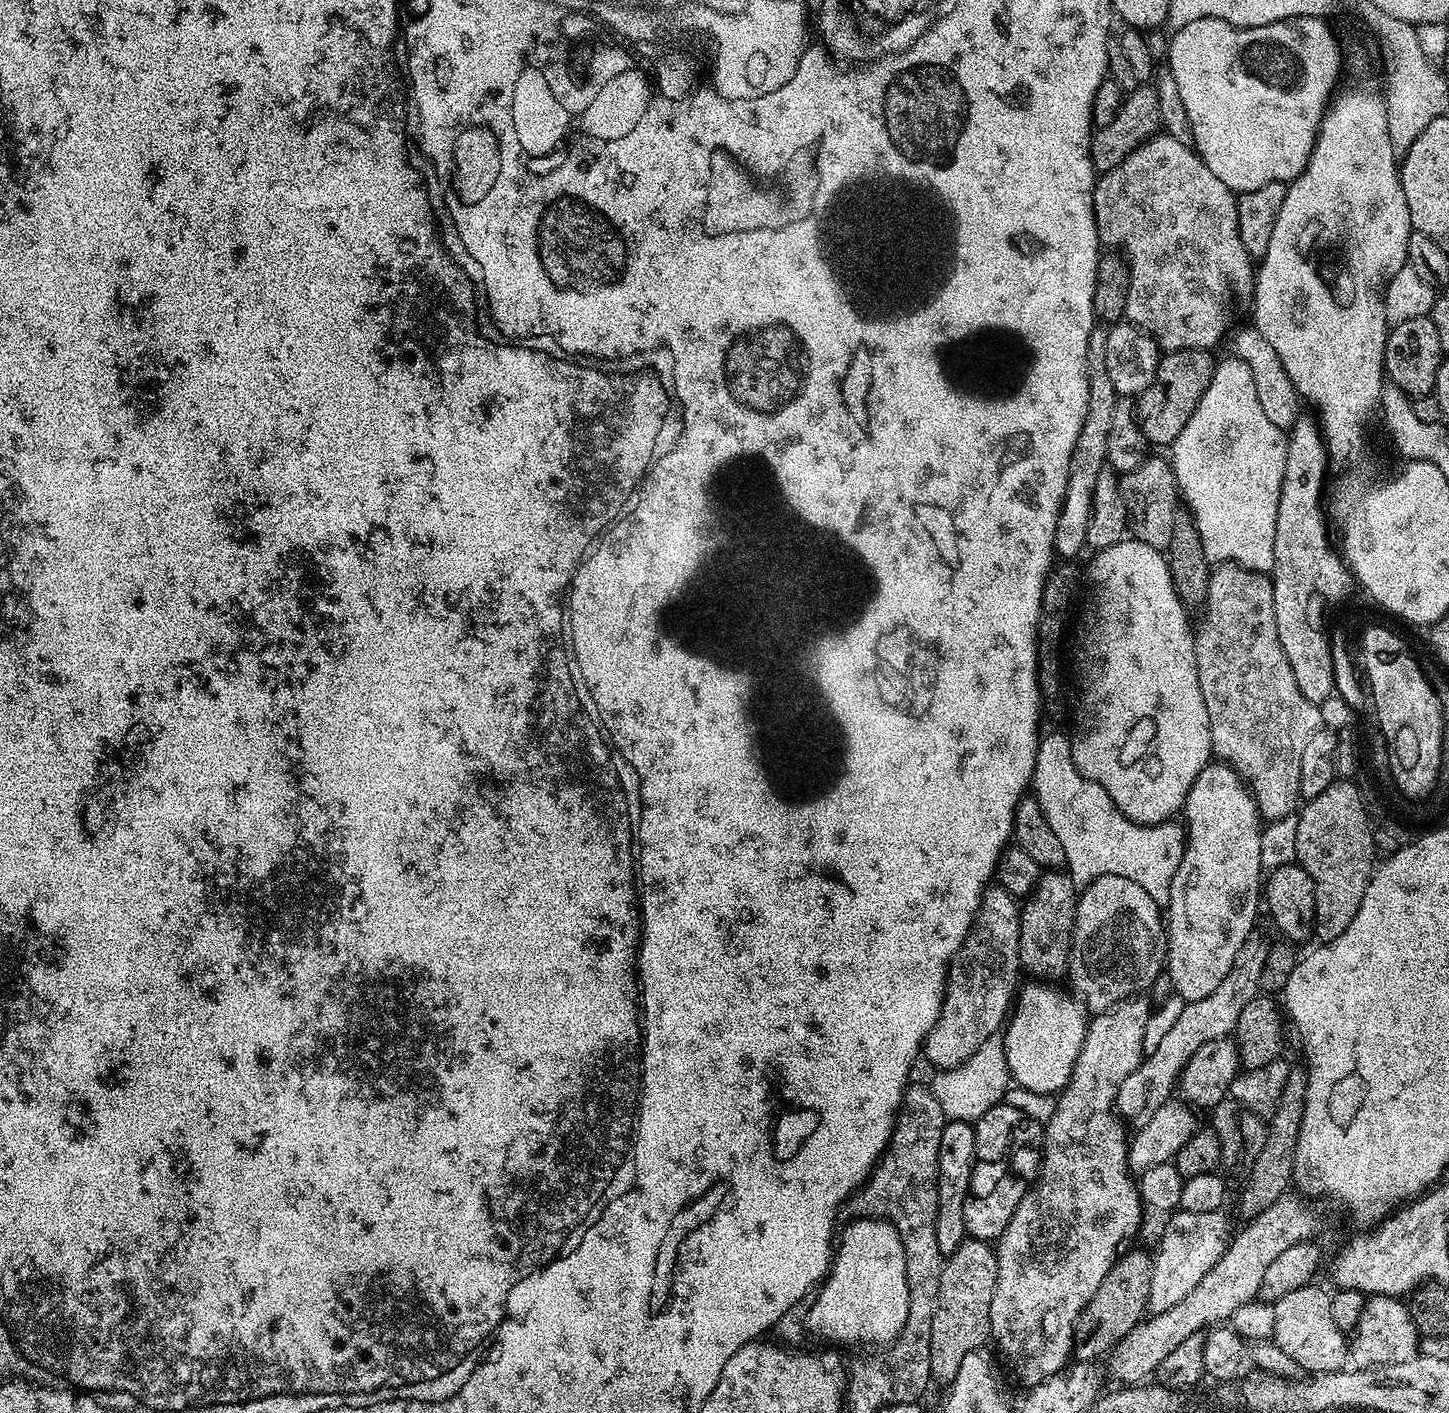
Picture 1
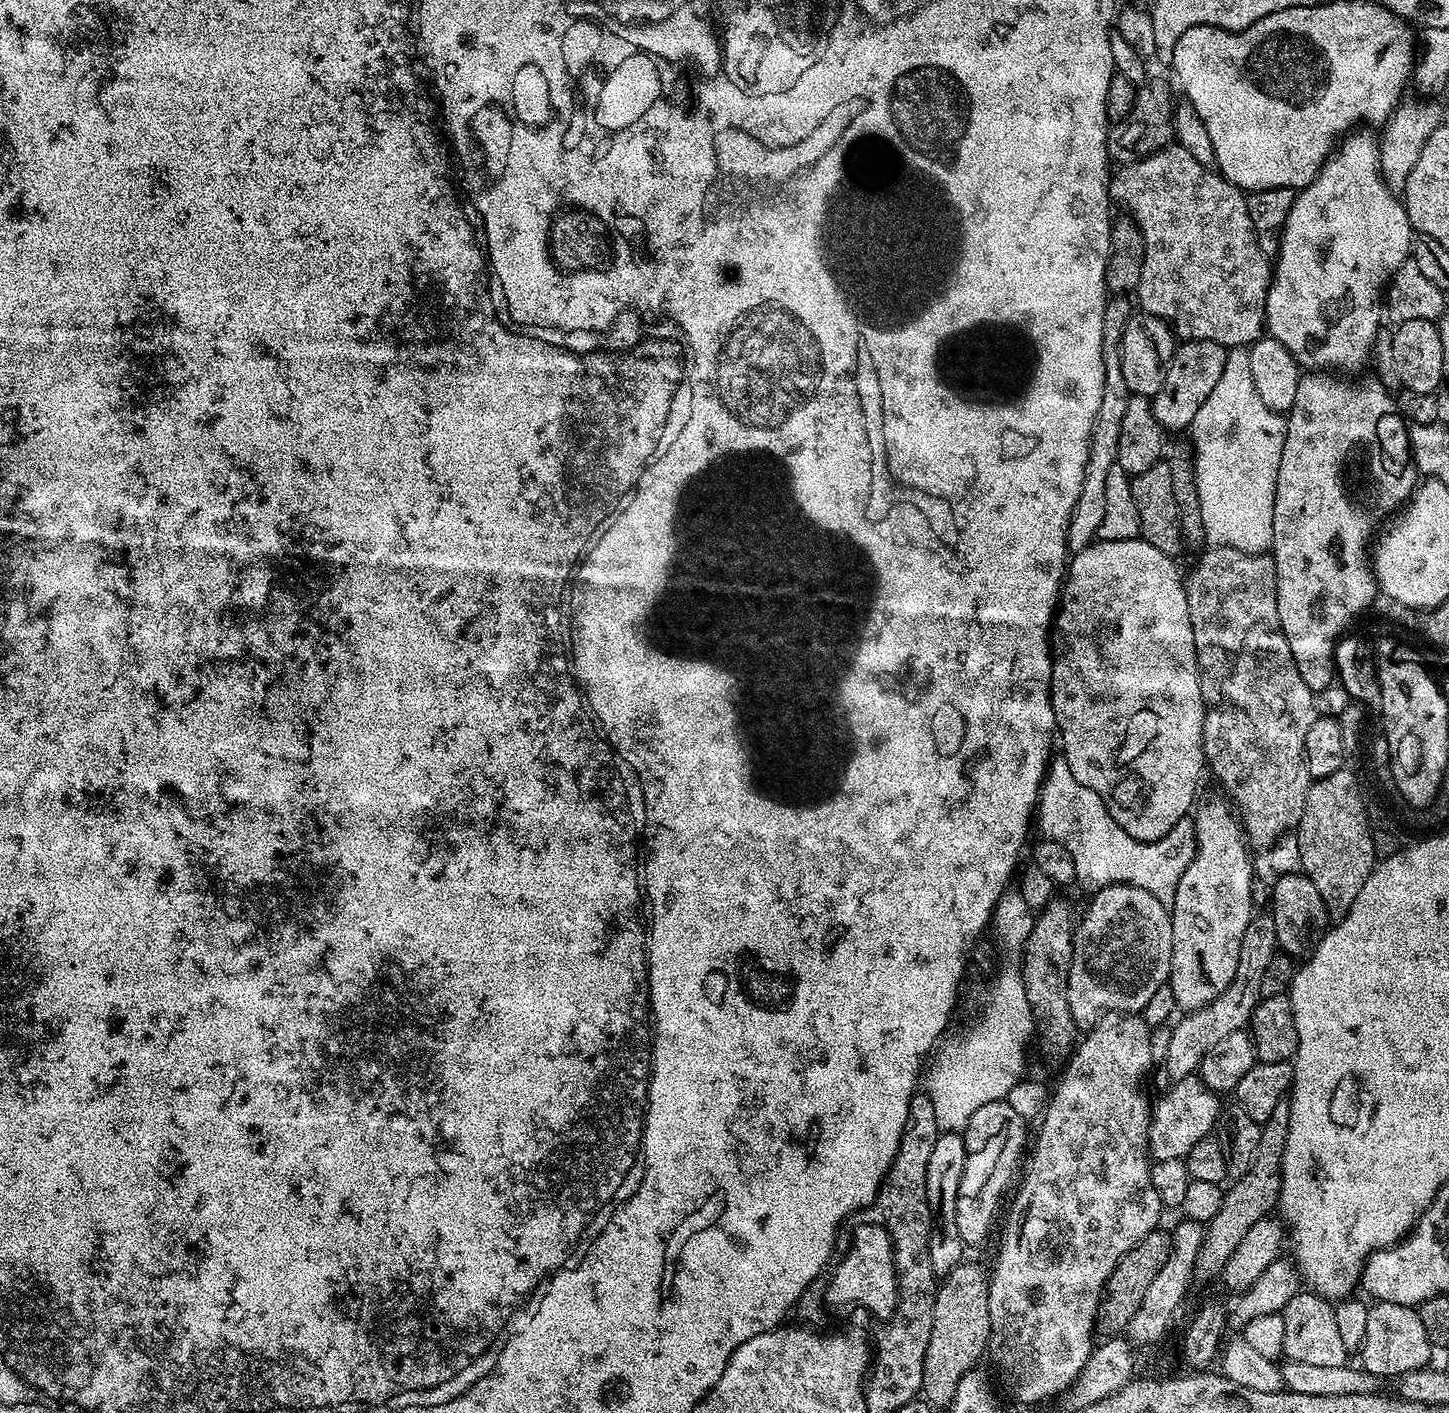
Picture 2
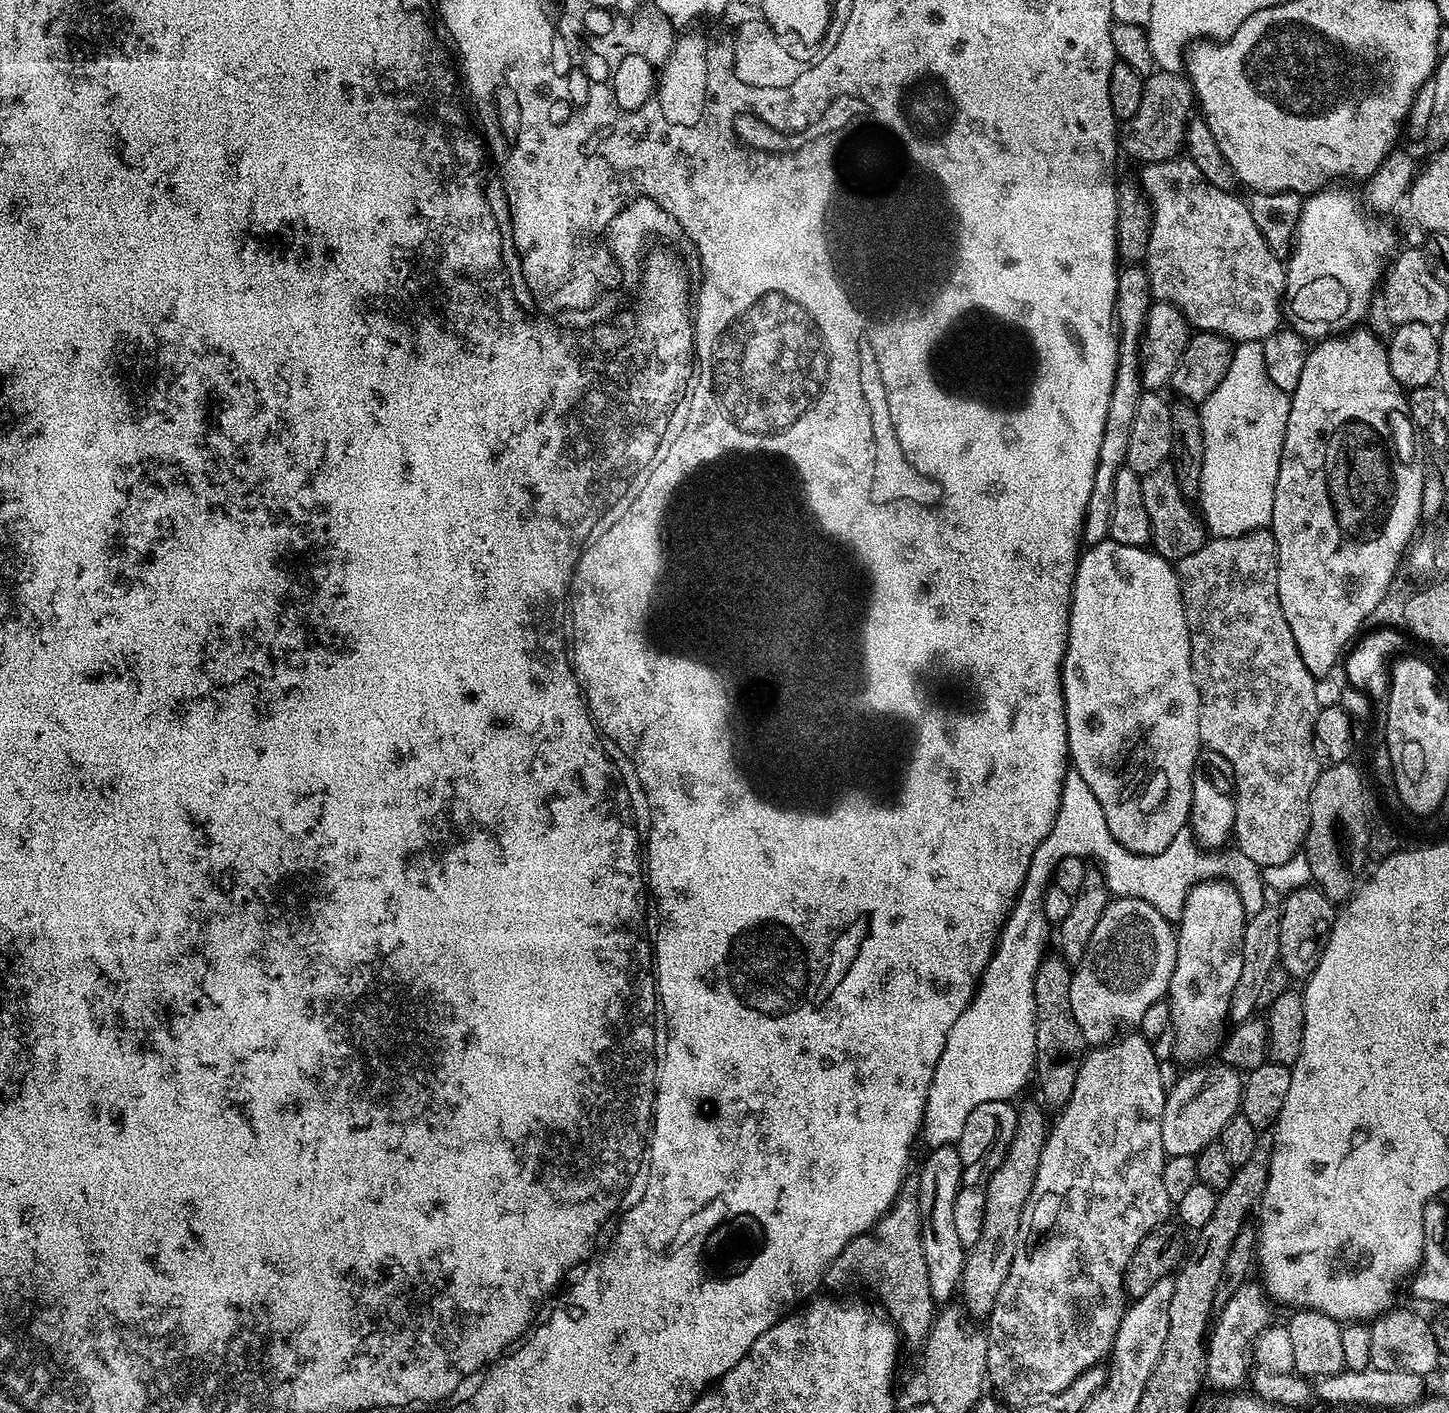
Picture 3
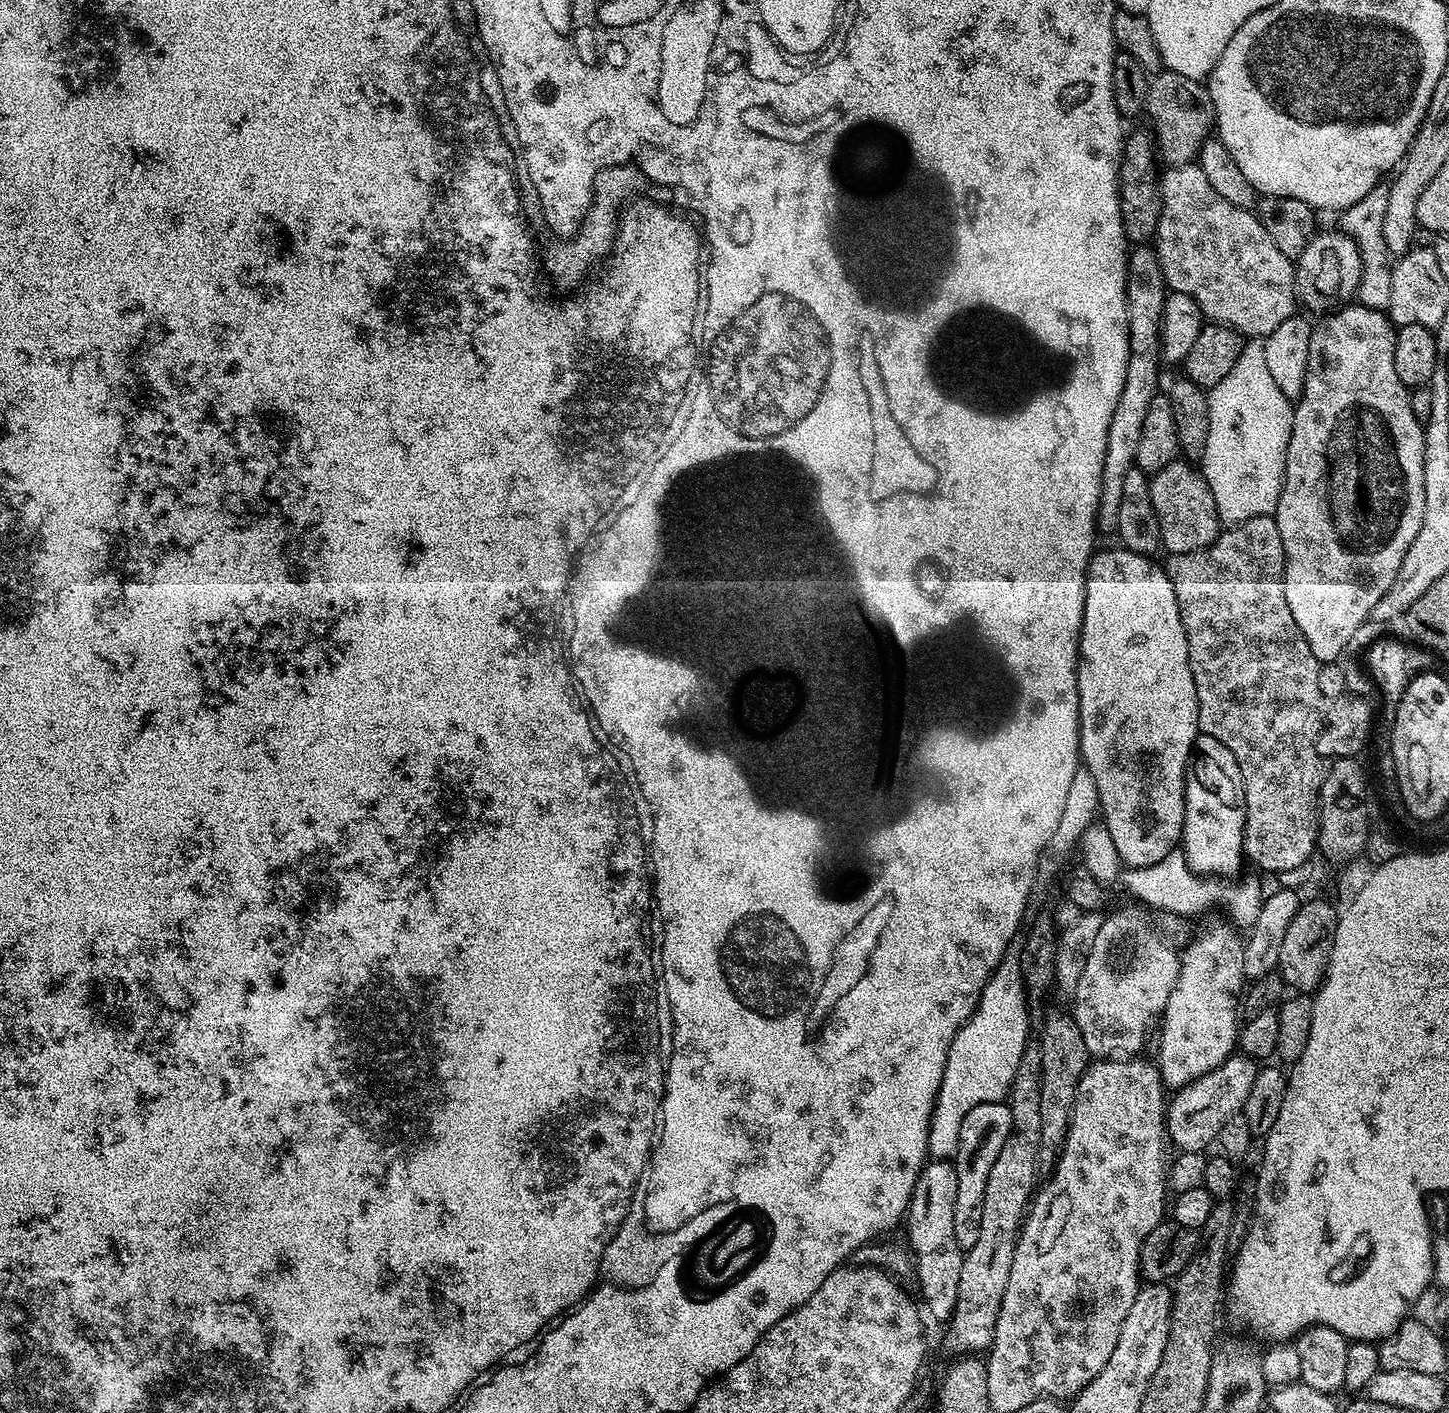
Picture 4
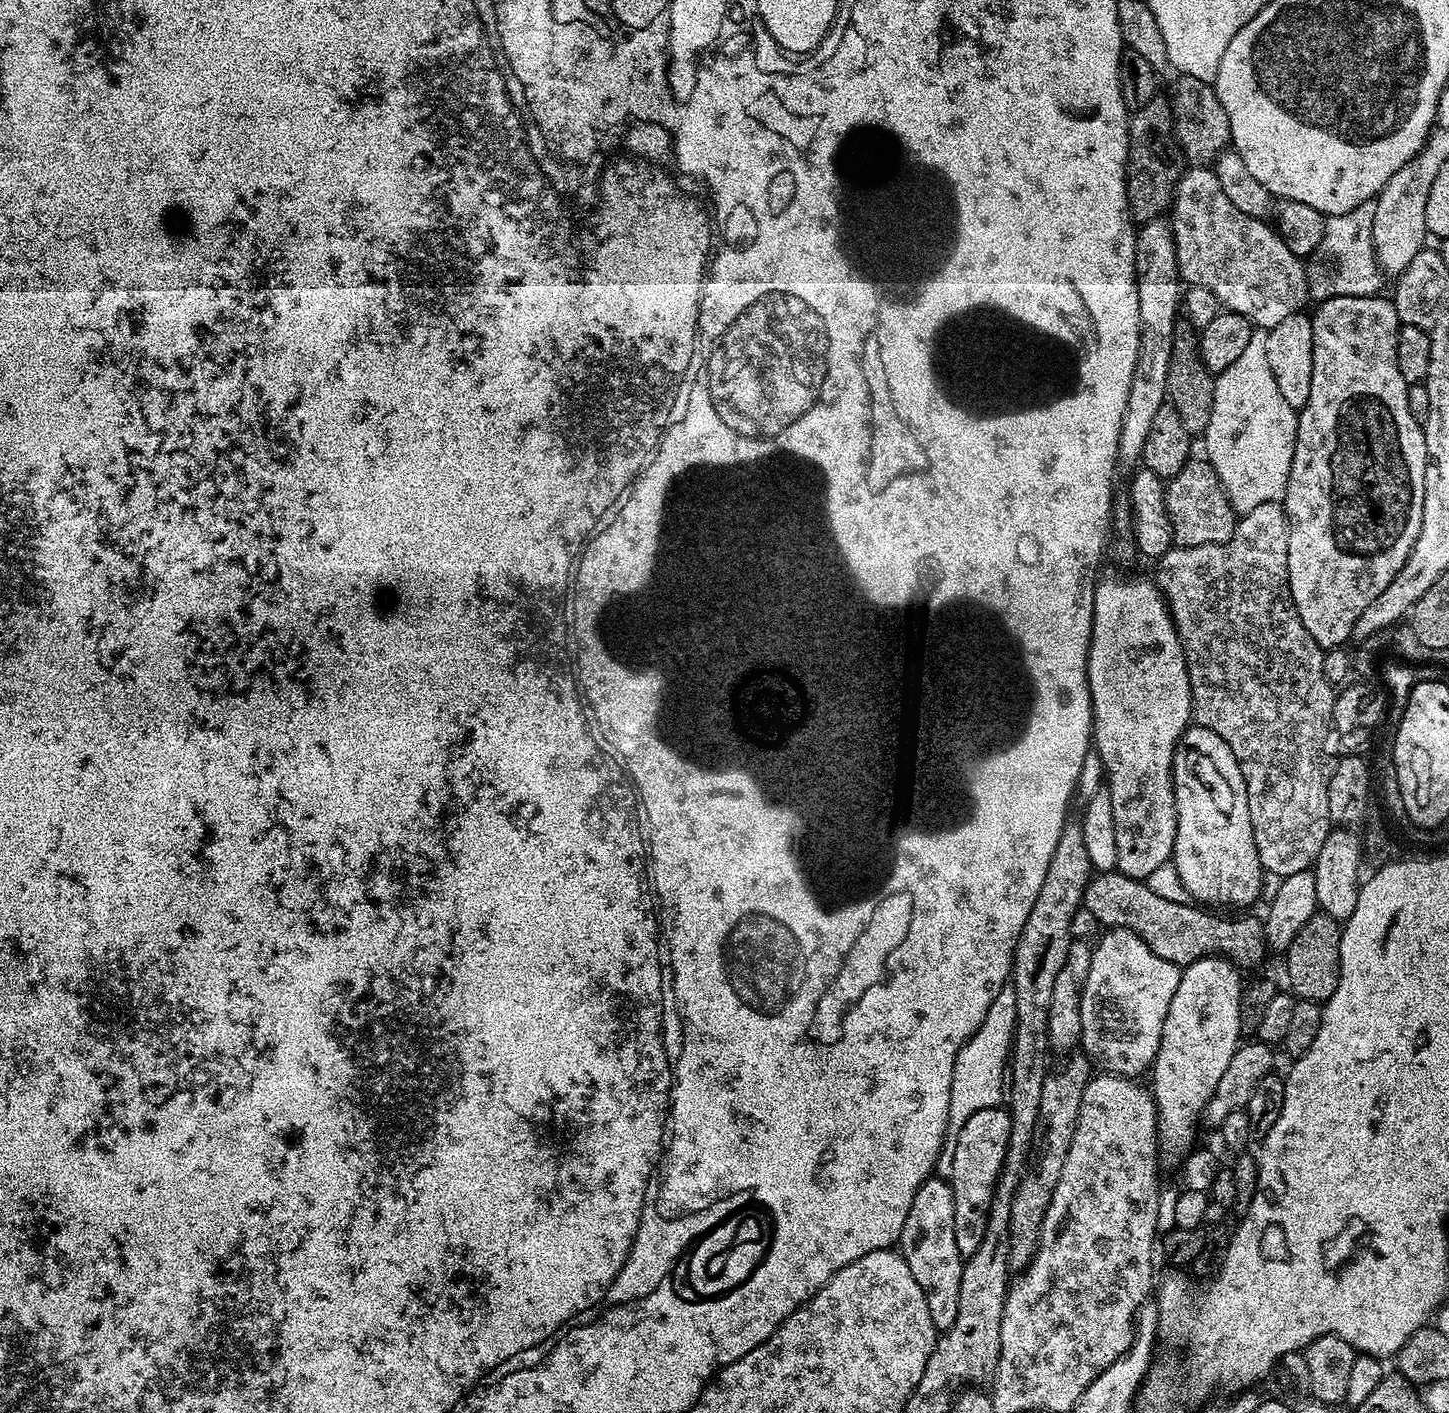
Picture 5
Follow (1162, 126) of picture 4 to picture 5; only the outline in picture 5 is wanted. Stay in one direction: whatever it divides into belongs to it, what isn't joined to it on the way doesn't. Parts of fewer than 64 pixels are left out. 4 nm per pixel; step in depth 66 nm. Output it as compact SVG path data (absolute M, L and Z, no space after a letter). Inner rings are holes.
M1177 75L1175 79L1176 85L1172 88L1172 96L1170 95L1170 107L1176 143L1179 144L1189 165L1211 165L1216 157L1229 147L1232 138L1226 110L1222 110L1222 102L1212 84L1189 76Z

